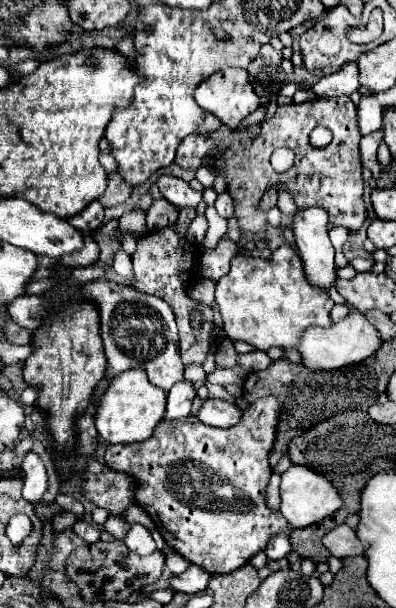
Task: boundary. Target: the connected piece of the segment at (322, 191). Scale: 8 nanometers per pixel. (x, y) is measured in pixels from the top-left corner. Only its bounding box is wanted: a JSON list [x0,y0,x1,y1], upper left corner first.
[176,98,368,236]

